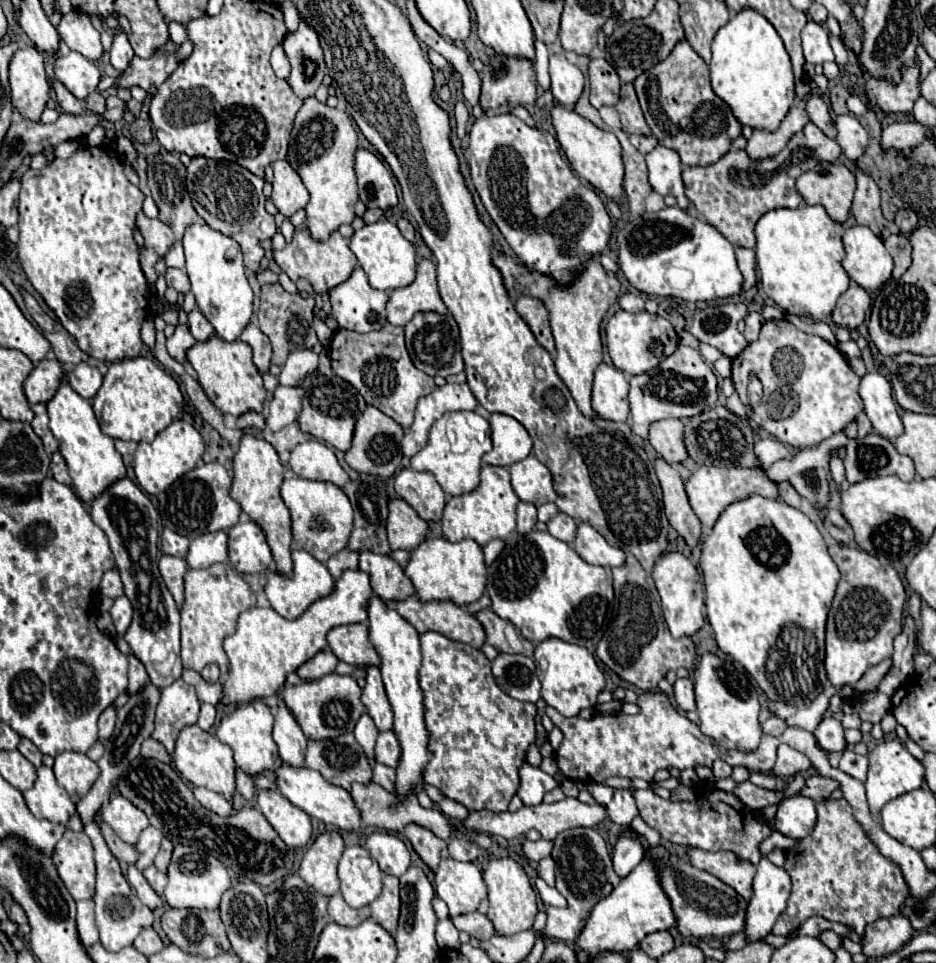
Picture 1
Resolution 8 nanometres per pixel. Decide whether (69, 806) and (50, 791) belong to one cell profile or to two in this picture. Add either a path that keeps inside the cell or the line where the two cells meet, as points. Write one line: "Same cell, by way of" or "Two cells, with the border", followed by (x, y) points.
Same cell, by way of (59, 800)

